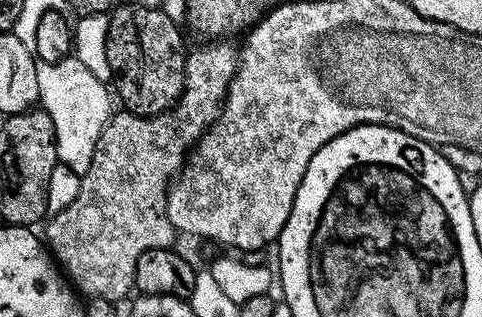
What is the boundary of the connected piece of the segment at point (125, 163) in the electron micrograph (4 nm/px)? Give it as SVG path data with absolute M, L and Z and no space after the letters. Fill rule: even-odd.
M210 41L199 51L191 50L184 65L184 85L182 96L169 111L159 115L134 115L122 109L111 114L103 126L88 171L80 177L80 189L76 201L60 213L50 215L45 224L45 242L65 278L83 296L90 299L119 301L134 287L136 261L152 249L170 247L176 232L172 221L166 216L166 194L179 171L186 164L186 157L198 143L199 137L218 120L222 106L226 104L226 94L232 77L238 68L236 47L230 41Z

